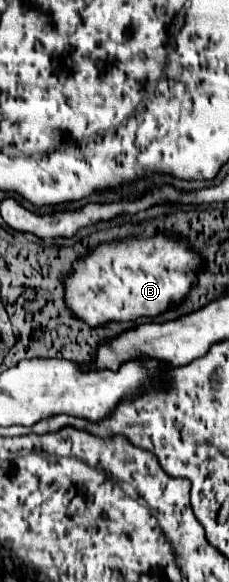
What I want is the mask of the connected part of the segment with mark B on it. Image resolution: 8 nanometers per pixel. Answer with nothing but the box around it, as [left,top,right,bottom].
[64,234,202,328]

